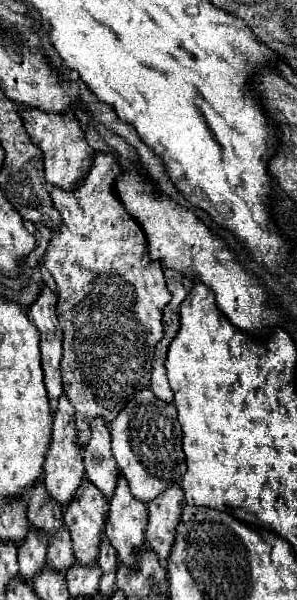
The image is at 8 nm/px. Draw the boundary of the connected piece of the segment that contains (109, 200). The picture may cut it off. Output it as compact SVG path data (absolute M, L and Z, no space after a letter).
M95 153L89 173L77 187L71 191L53 187L51 191L53 205L61 213L61 225L51 229L49 247L45 251L45 267L57 283L57 317L63 329L63 391L75 407L77 431L83 445L89 443L89 423L93 417L103 417L107 423L113 421L111 417L121 411L121 403L149 385L155 345L163 337L161 313L171 301L161 261L149 259L145 231L137 221L133 221L131 213L117 197L115 181L121 173L123 167L113 153Z

